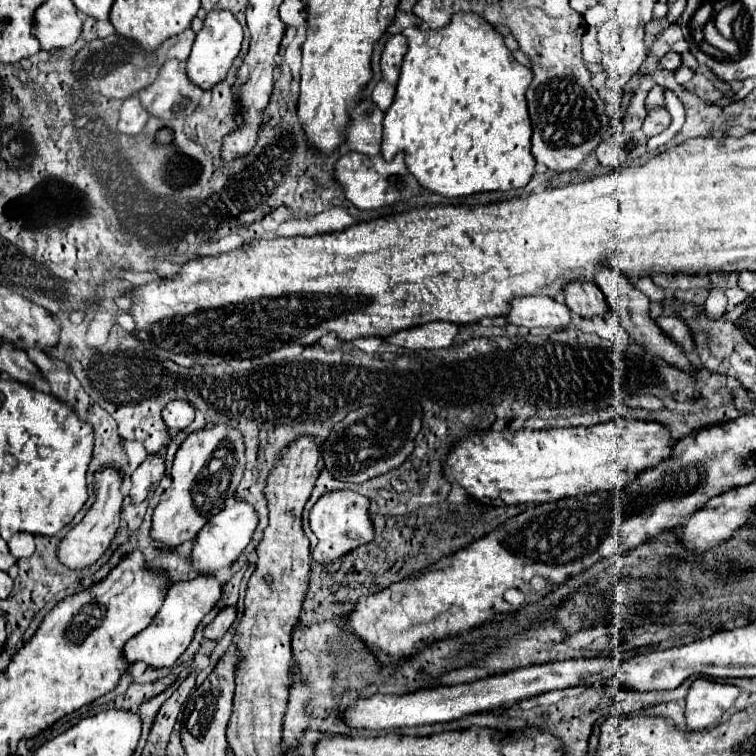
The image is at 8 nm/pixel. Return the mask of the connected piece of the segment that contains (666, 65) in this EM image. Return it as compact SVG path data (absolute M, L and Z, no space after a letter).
M669 51L663 59L661 59L661 65L663 69L669 69L669 71L677 71L681 67L681 55L675 53L675 51Z

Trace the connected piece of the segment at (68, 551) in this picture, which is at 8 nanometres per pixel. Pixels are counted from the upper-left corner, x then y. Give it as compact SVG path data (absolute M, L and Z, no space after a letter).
M105 465L95 471L95 503L85 513L83 521L77 523L59 543L59 561L63 565L67 565L69 569L83 569L83 567L93 565L109 547L111 539L115 537L115 533L119 529L119 521L121 521L121 505L123 505L121 485L123 485L123 481L125 481L125 477L121 475L119 469L115 469L115 465Z

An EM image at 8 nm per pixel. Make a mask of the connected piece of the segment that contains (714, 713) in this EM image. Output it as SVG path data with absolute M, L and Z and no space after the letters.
M699 677L691 683L687 693L685 719L687 725L695 731L715 727L723 713L733 705L743 689L731 687L729 683L717 683L707 677Z

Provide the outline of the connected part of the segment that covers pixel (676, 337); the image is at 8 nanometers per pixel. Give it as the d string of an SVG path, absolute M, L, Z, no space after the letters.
M671 315L671 317L659 317L655 321L663 333L667 333L677 345L681 345L685 349L685 353L695 351L695 343L691 341L691 329L687 329L687 323L683 321L683 317L679 315Z

